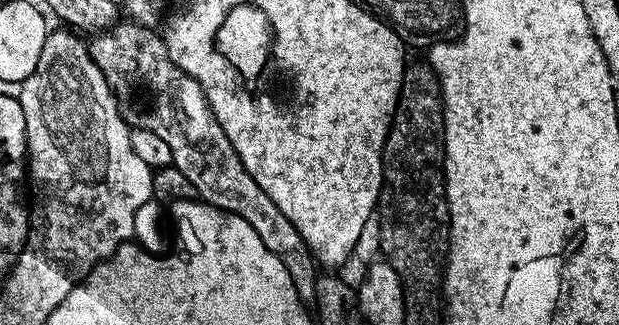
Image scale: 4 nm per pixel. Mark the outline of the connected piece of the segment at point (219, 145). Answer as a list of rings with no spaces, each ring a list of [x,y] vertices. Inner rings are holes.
[[[133,21],[125,22],[119,22],[109,33],[99,34],[97,36],[99,39],[91,38],[88,43],[90,56],[96,61],[100,73],[104,73],[108,85],[114,91],[118,101],[118,112],[121,113],[122,118],[131,127],[152,129],[156,137],[165,141],[168,149],[172,149],[173,166],[178,167],[180,173],[184,173],[184,177],[192,181],[192,185],[196,185],[198,198],[204,203],[211,203],[214,207],[230,211],[233,215],[244,217],[244,221],[248,221],[248,225],[256,229],[260,241],[264,241],[264,245],[268,245],[268,249],[272,249],[272,253],[276,253],[276,257],[284,261],[296,285],[298,296],[304,301],[313,300],[314,289],[318,284],[317,276],[314,275],[314,267],[316,268],[314,256],[306,247],[300,233],[296,233],[296,225],[292,225],[292,221],[288,221],[288,217],[280,213],[276,201],[272,201],[272,197],[268,197],[268,193],[264,193],[264,189],[260,189],[260,185],[252,181],[248,169],[244,169],[236,149],[232,149],[232,141],[228,141],[220,121],[216,121],[208,105],[206,91],[196,80],[188,77],[188,73],[181,71],[172,61],[172,57],[168,57],[165,38],[157,30],[142,27]]]

